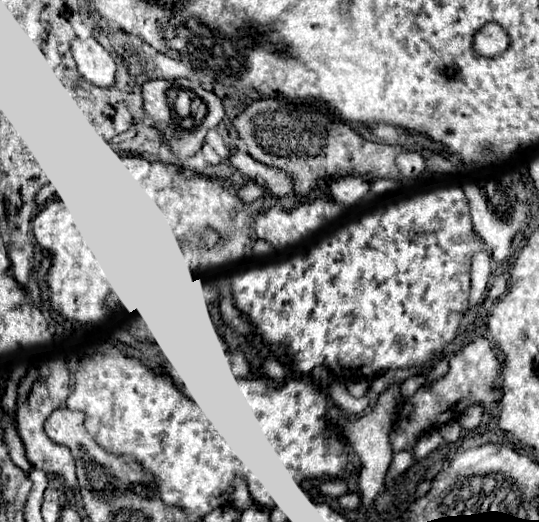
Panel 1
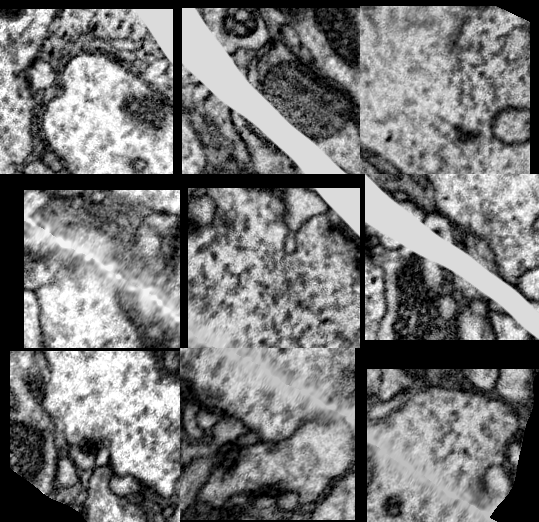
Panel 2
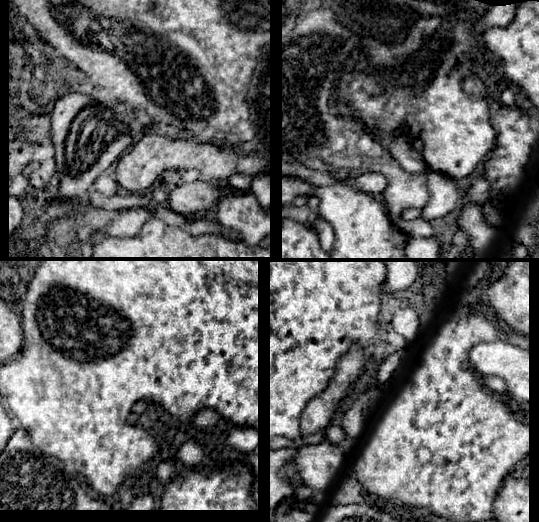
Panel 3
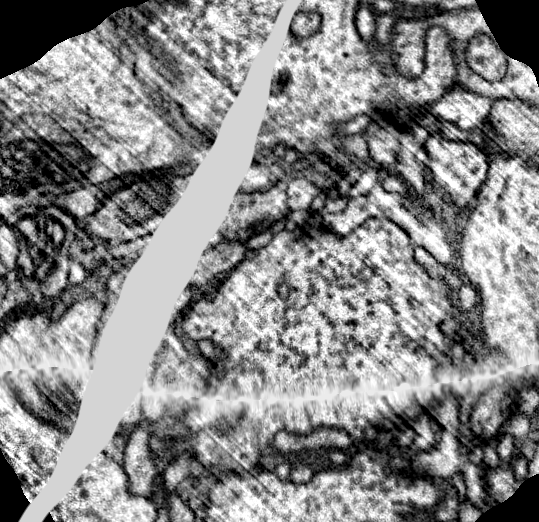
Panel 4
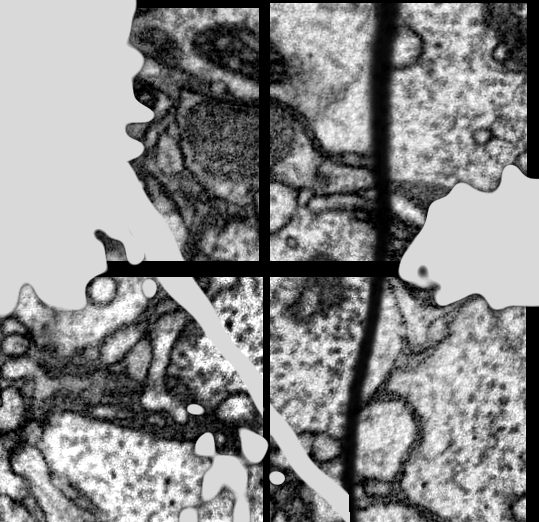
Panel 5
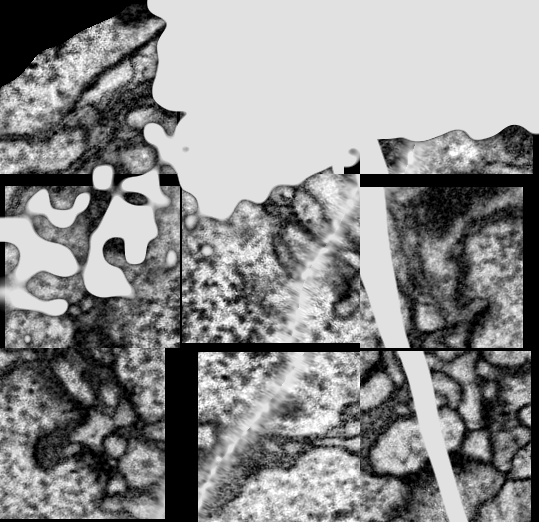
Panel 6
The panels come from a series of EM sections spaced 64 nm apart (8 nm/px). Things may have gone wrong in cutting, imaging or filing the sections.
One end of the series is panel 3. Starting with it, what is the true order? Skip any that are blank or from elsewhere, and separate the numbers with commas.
3, 6, 4, 1, 2, 5

